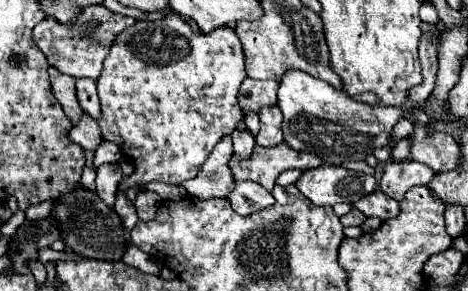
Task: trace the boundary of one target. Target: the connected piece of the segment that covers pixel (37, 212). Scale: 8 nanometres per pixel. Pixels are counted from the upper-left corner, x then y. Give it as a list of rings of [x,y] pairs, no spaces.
[[[46,201],[46,203],[34,205],[34,207],[30,207],[30,209],[26,211],[26,217],[28,217],[28,221],[44,219],[44,217],[48,217],[48,213],[50,213],[50,209],[52,209],[52,207],[54,207],[54,201]]]

